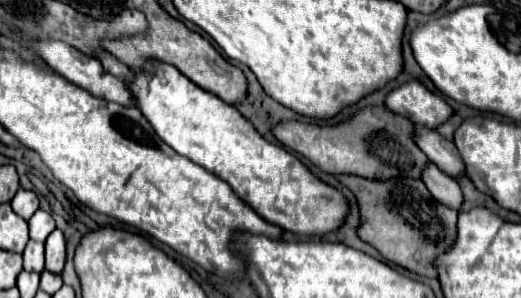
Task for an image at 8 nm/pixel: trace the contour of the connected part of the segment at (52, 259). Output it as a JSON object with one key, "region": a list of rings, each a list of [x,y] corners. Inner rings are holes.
{"region":[[[54,230],[46,240],[46,270],[60,274],[66,260],[66,242],[60,230]]]}

